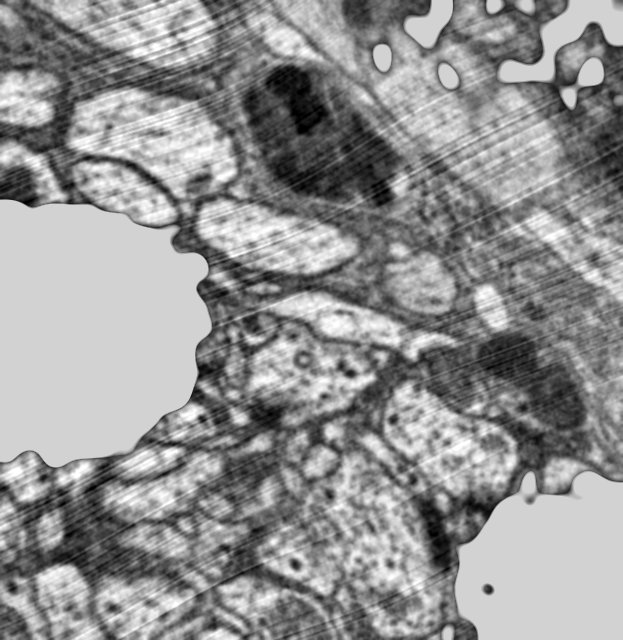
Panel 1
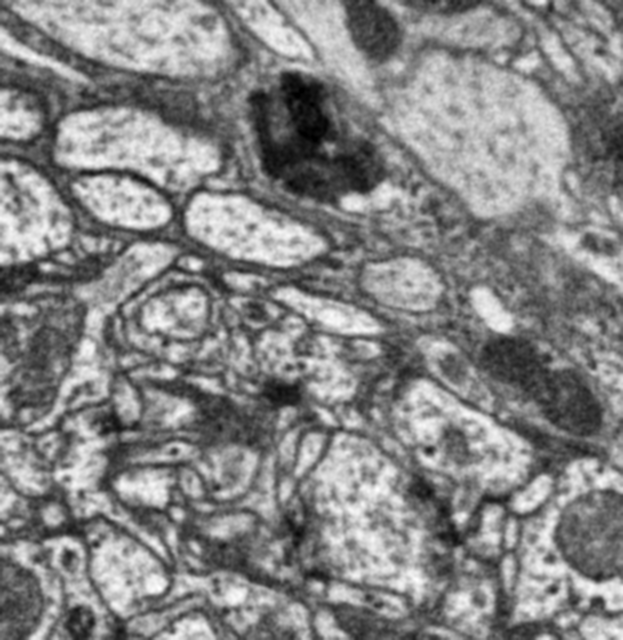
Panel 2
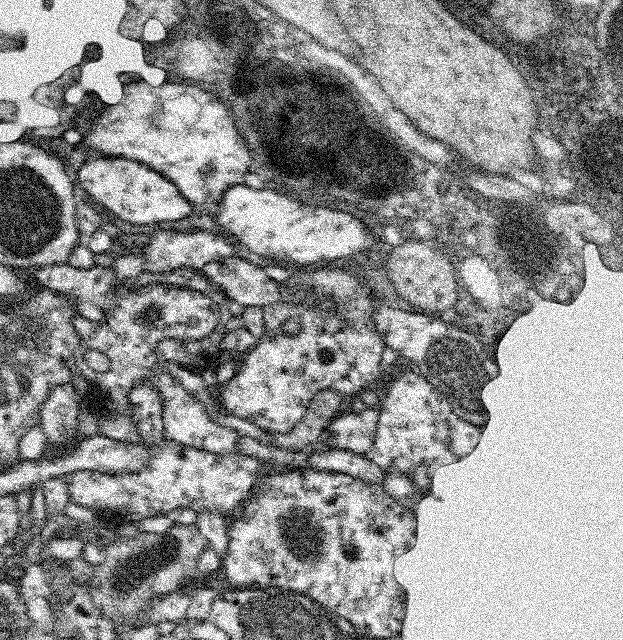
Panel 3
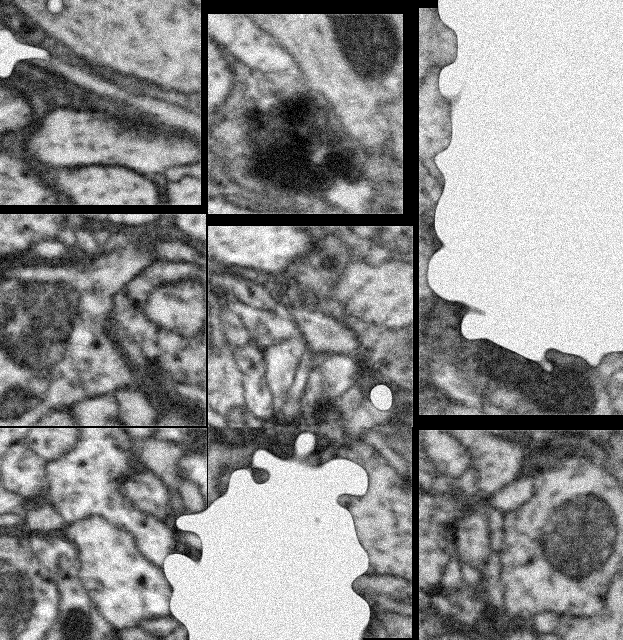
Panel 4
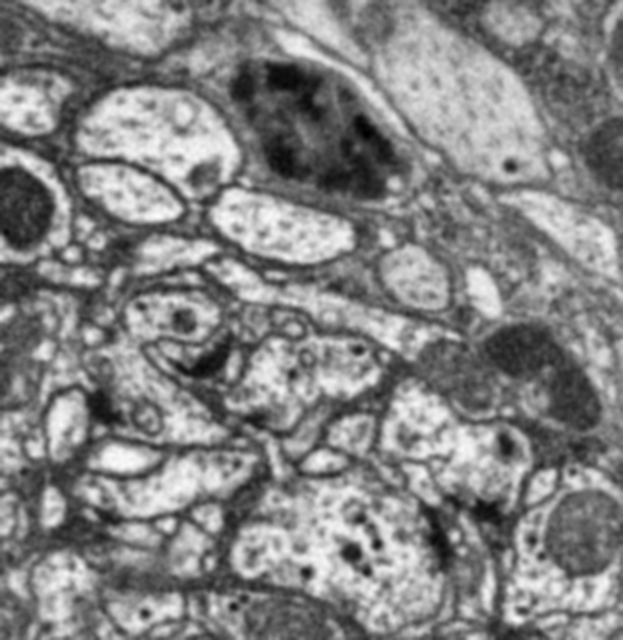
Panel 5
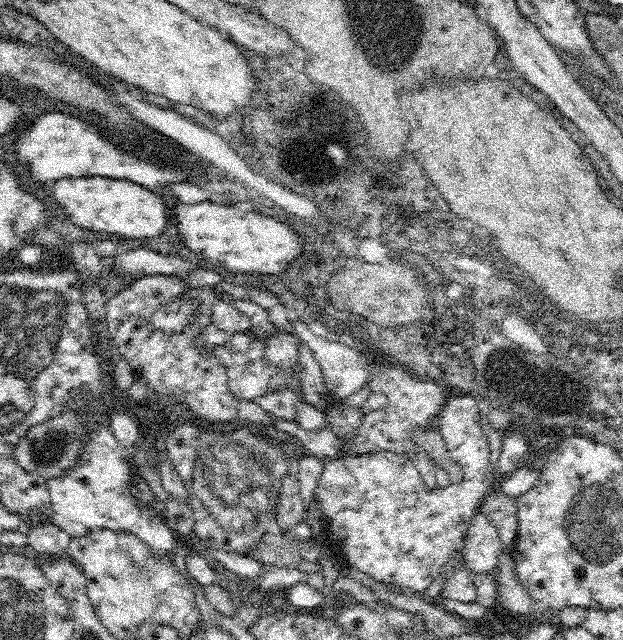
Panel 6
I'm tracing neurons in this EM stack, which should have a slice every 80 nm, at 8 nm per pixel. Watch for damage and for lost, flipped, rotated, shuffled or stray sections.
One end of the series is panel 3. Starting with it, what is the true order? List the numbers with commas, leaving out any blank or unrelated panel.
3, 5, 1, 2, 4, 6

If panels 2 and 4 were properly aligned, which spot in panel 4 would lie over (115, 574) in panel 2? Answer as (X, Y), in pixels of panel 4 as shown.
(111, 581)

